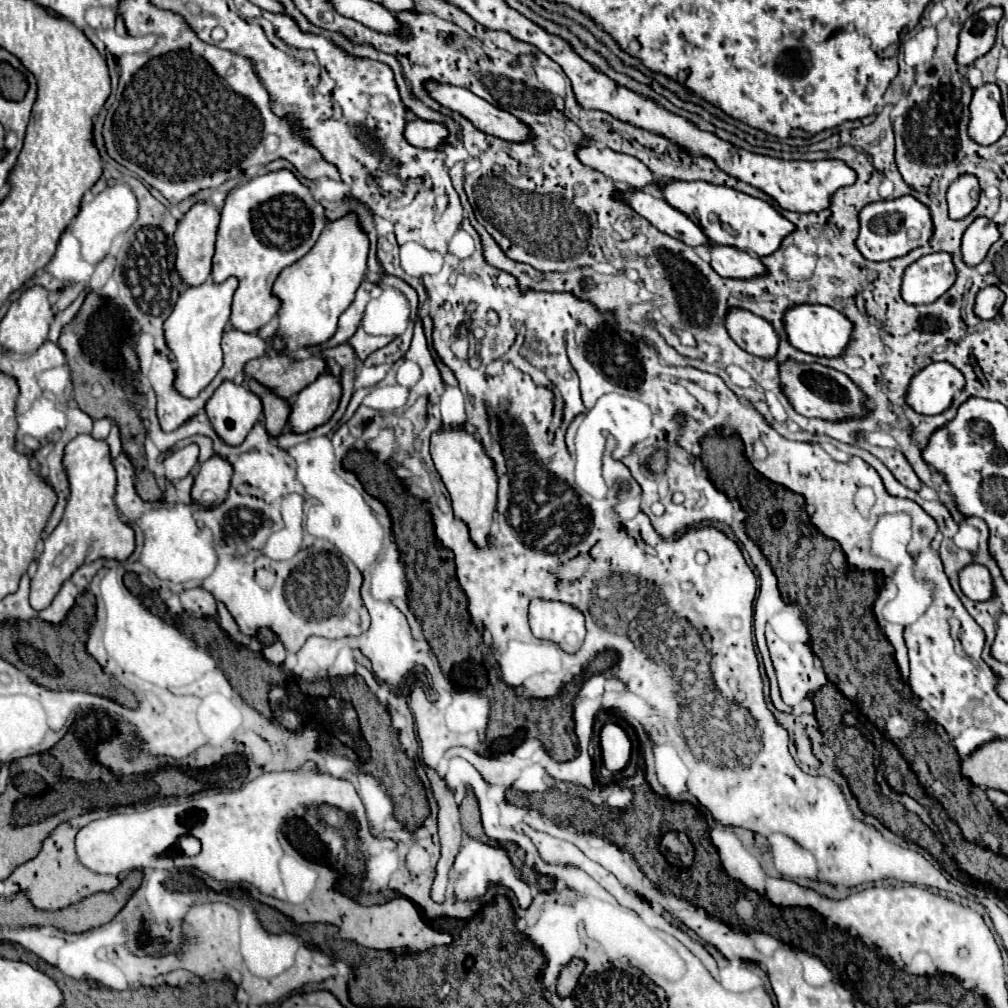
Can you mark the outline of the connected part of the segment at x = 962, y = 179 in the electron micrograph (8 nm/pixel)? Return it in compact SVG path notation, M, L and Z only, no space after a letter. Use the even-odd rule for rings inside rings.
M964 173L960 175L948 189L948 211L952 219L962 219L966 217L976 205L978 205L978 197L980 197L980 185L978 185L978 177Z

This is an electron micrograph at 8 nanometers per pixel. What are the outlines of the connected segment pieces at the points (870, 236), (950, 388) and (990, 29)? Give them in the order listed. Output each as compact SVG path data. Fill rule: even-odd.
M904 195L892 201L876 201L860 211L860 235L856 247L870 261L890 261L922 247L934 233L930 209L912 195Z
M932 363L912 379L908 403L922 415L938 415L952 405L956 393L966 385L964 375L950 363Z
M988 7L984 11L978 11L964 23L956 55L956 61L960 65L970 65L992 49L996 39L996 27L1002 15L1002 7Z

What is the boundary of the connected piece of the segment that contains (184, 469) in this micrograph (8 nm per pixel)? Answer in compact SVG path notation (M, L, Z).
M192 443L184 449L174 451L168 459L164 459L164 467L166 467L166 479L176 481L186 477L194 467L198 465L198 445Z

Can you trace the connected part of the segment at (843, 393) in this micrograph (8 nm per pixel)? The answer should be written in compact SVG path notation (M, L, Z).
M786 361L780 367L780 379L784 379L784 393L788 395L792 407L804 417L816 417L824 421L846 421L846 419L862 419L866 409L866 393L844 373L818 365L818 363L796 363Z

